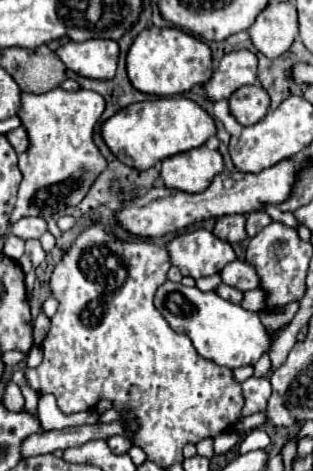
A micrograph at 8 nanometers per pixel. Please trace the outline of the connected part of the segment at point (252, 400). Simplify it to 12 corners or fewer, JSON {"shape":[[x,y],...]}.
{"shape":[[267,378],[243,384],[243,416],[263,412],[271,394]]}

